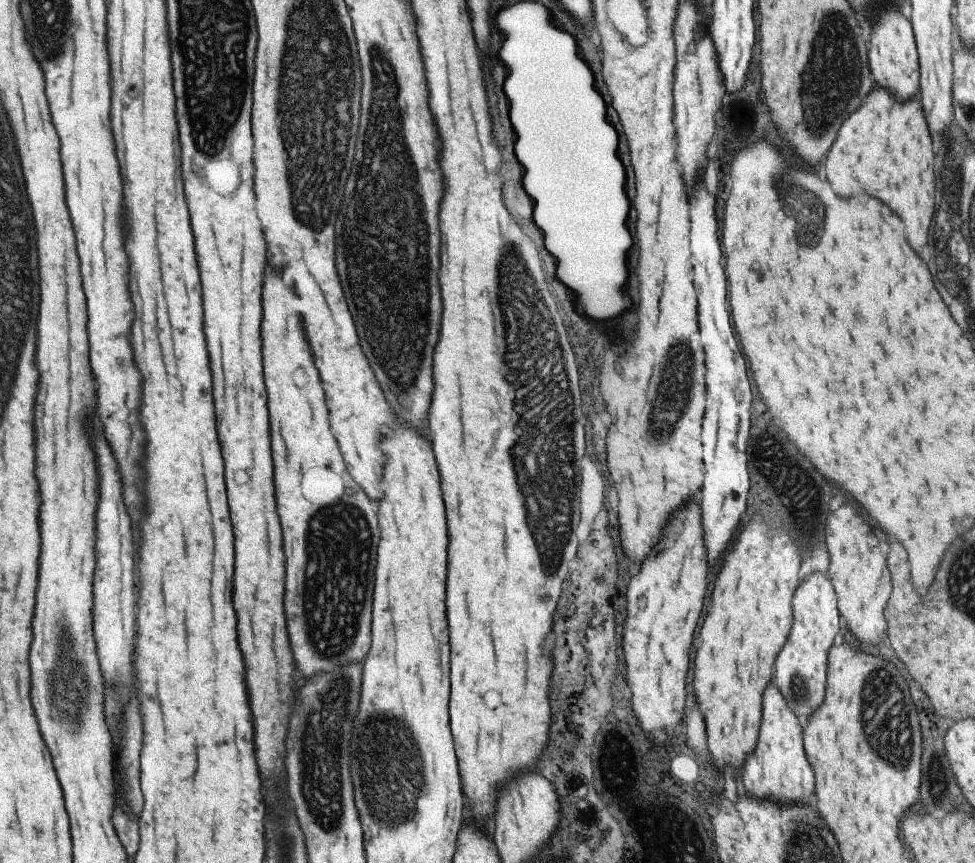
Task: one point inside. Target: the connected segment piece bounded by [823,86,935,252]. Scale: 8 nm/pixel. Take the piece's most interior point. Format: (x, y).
(885, 149)

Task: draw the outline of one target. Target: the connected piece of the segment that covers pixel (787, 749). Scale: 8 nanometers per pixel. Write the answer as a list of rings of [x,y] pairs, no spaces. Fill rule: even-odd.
[[[769,682],[763,690],[759,736],[753,752],[749,752],[741,764],[740,779],[745,796],[751,796],[755,800],[771,800],[769,804],[777,806],[791,804],[791,800],[793,804],[795,800],[807,802],[813,792],[813,772],[805,758],[802,728],[773,682]]]

